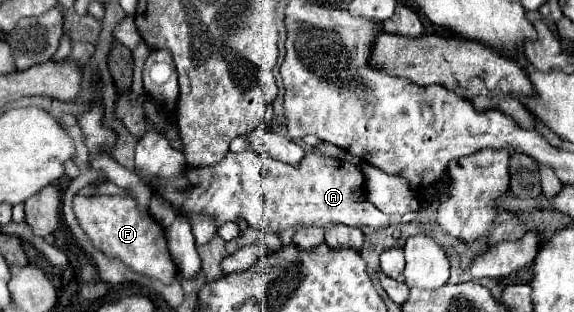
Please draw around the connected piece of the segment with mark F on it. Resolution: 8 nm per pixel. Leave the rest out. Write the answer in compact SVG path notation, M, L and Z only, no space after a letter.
M83 188L73 198L73 212L79 228L87 234L91 244L97 250L101 250L105 256L117 258L133 272L155 278L163 284L171 284L177 278L179 270L167 250L163 228L153 220L153 216L141 210L133 198L123 198L123 196L89 198L85 196L85 188Z

